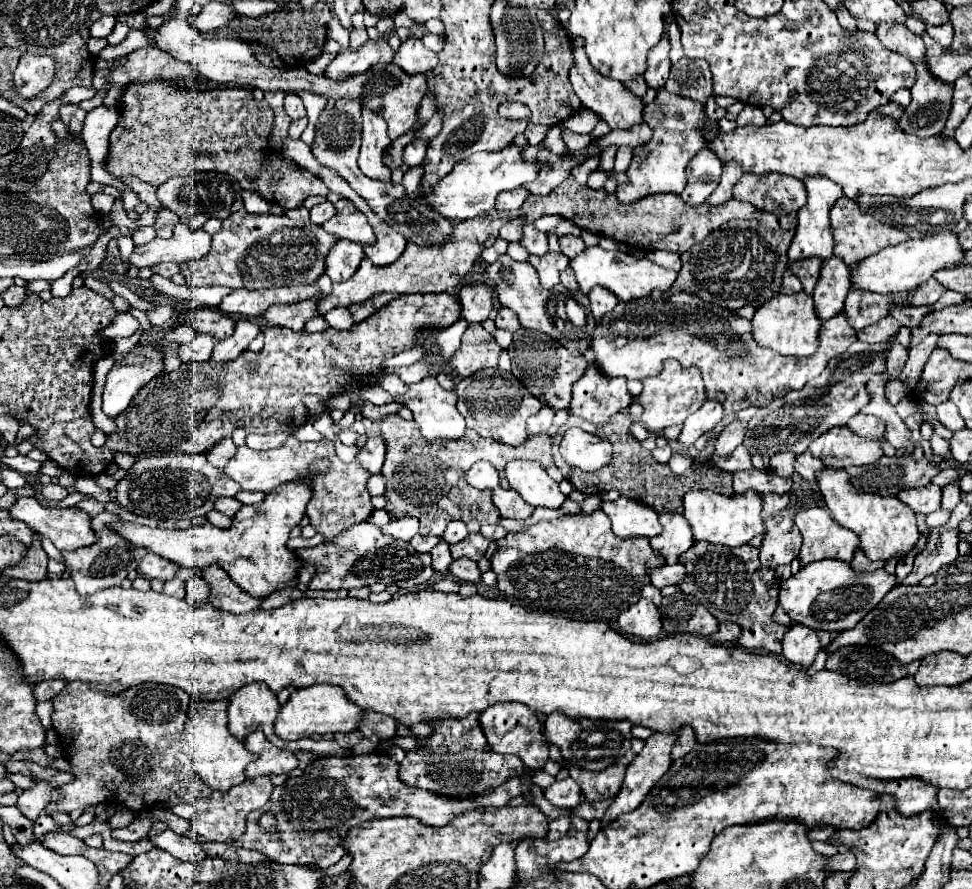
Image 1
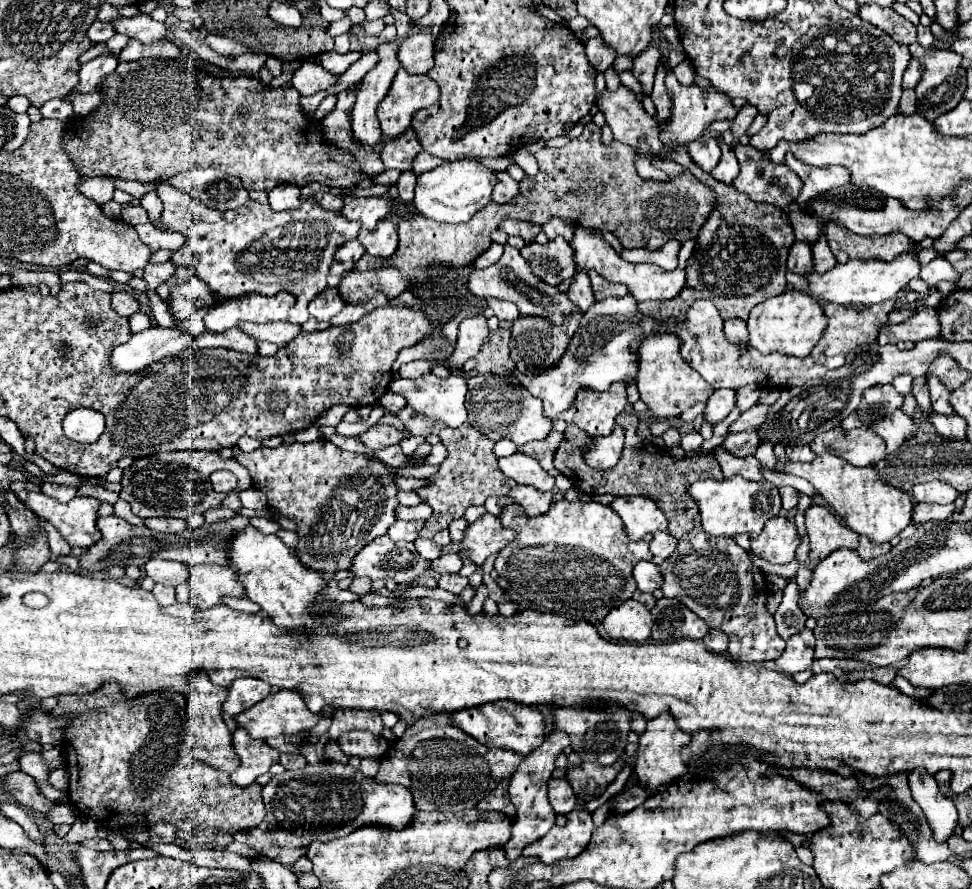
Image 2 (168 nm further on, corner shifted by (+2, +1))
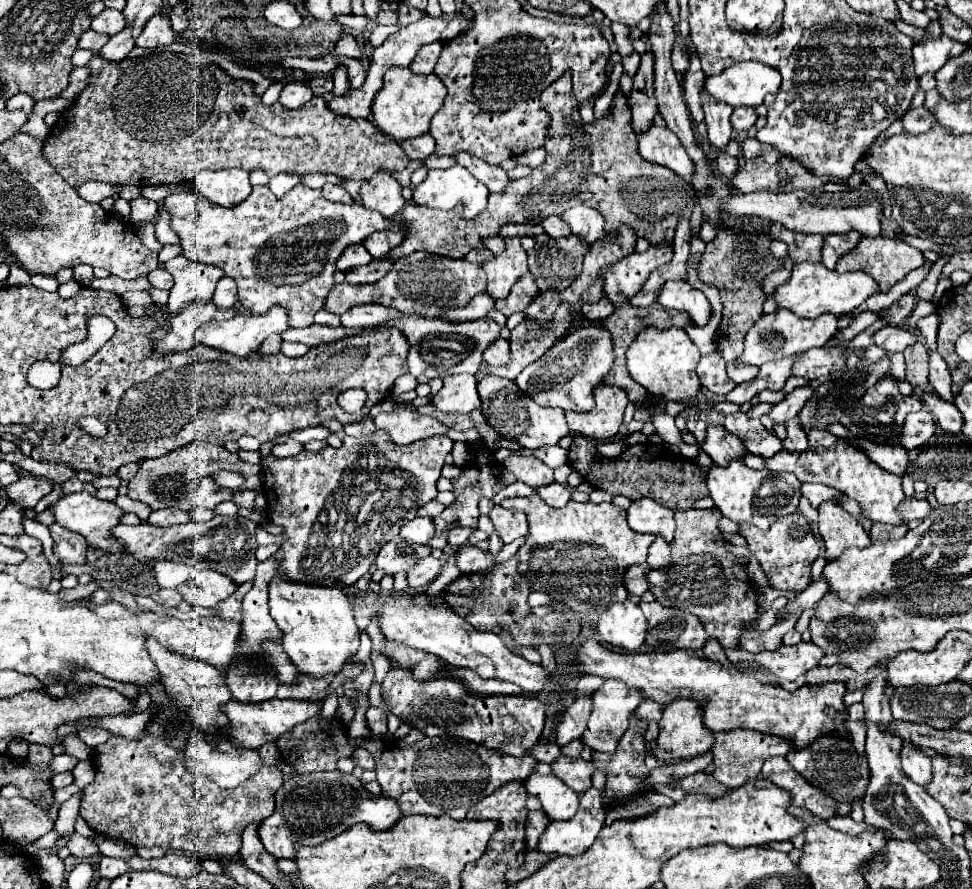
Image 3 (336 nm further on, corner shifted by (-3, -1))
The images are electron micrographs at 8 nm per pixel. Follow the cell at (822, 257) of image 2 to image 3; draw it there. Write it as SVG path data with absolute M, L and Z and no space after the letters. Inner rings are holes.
M827 234L821 250L821 262L827 270L835 270L835 264L841 254L849 252L857 242L861 240L861 234Z

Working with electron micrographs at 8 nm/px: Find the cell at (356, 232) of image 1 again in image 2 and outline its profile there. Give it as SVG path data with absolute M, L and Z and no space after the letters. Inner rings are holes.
M395 184L390 186L390 190L384 196L368 196L368 198L344 196L342 214L348 220L362 222L362 226L366 228L376 228L378 220L386 218L398 200L400 198Z

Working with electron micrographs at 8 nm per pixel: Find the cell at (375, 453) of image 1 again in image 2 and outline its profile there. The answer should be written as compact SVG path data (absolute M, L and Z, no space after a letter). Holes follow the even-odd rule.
M378 422L372 430L368 430L368 432L364 432L360 436L360 440L364 442L364 446L374 448L374 450L386 448L386 446L392 446L392 444L398 444L402 438L404 438L402 430L398 430L392 424L386 424L386 422Z

